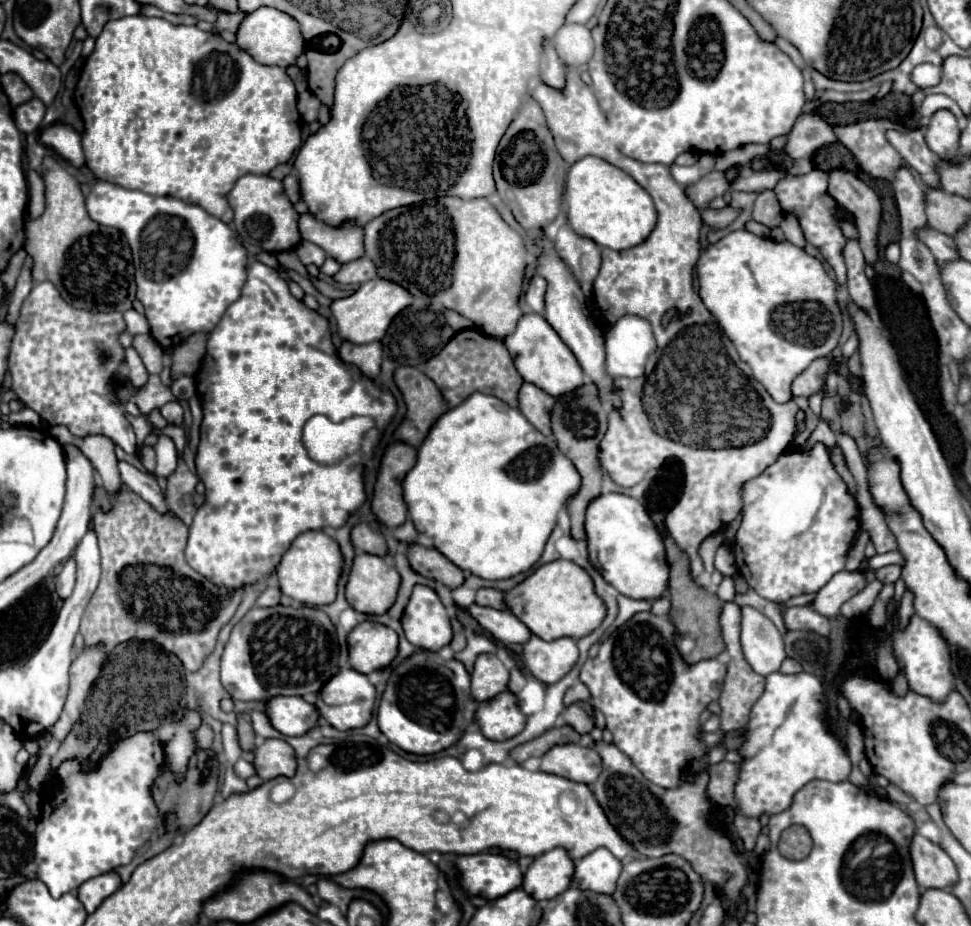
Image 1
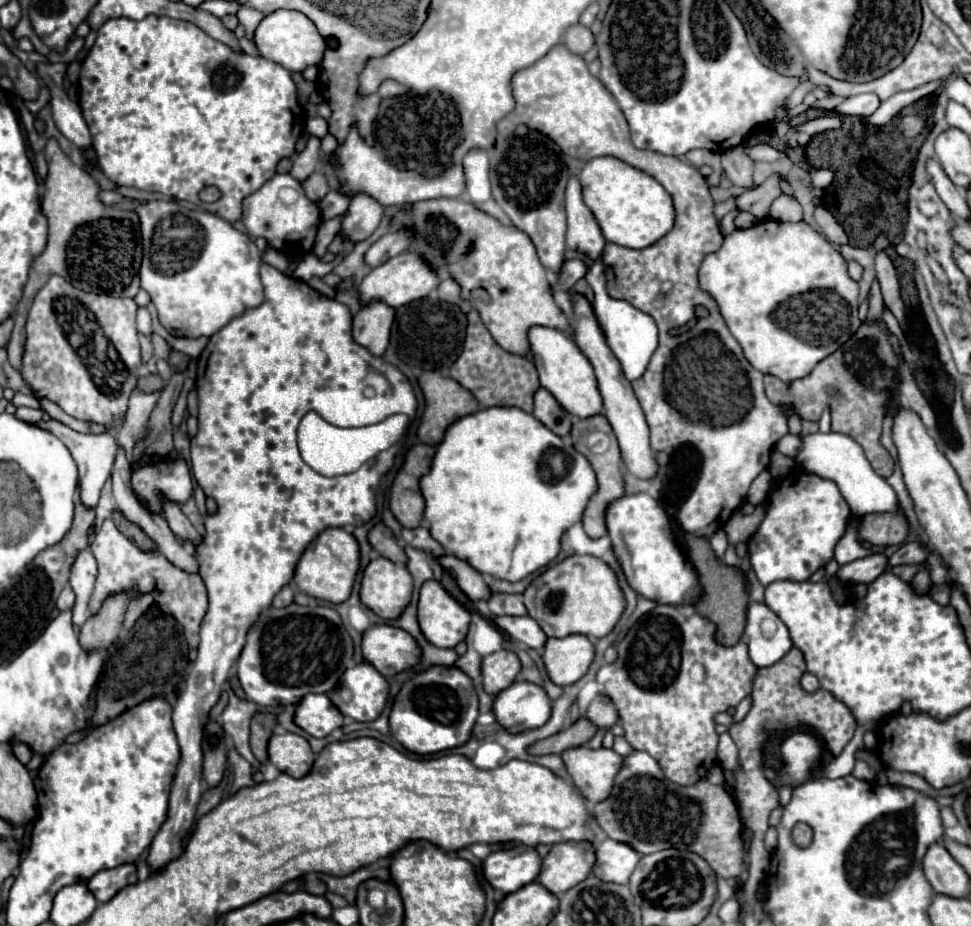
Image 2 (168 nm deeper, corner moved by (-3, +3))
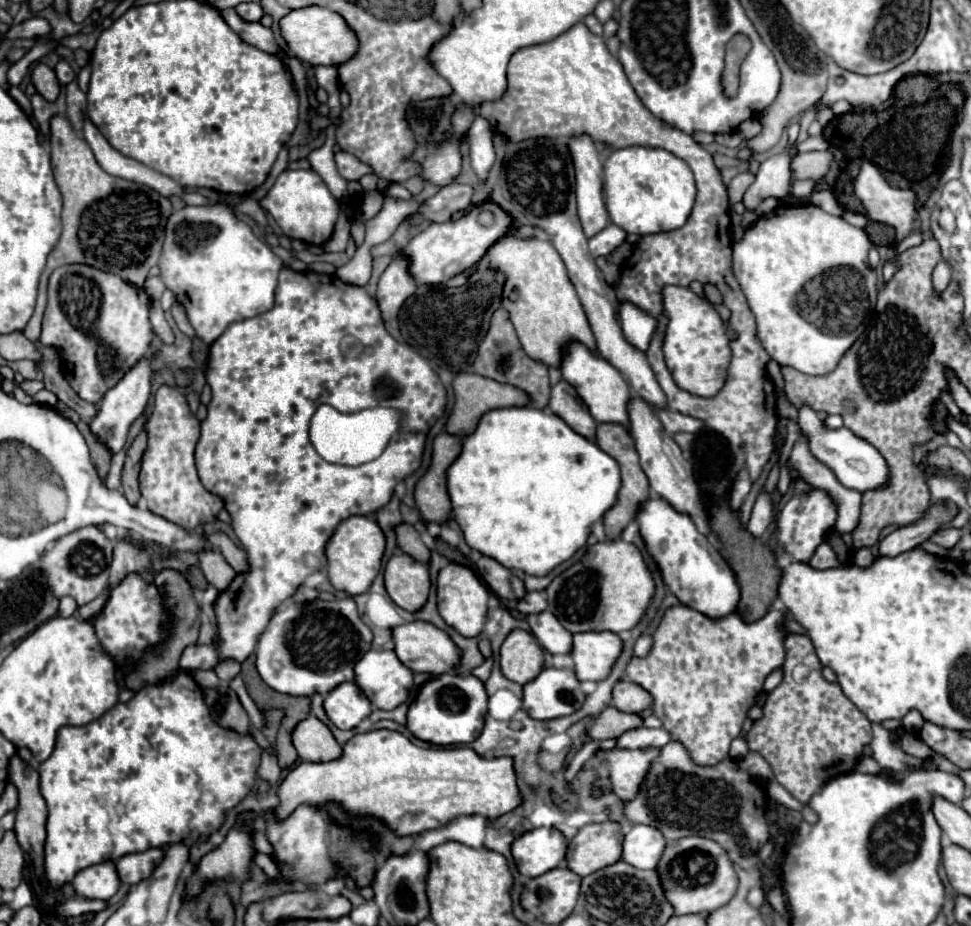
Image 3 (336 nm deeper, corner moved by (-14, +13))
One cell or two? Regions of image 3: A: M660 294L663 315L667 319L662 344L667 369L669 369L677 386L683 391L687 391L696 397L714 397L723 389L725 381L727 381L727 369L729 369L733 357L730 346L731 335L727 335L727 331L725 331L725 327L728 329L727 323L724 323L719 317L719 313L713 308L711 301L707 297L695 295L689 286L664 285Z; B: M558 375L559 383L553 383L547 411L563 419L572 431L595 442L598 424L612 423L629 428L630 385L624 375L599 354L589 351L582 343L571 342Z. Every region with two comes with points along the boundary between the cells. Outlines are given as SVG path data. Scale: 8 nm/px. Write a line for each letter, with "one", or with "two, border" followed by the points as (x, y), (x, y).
A: one
B: two, border (560, 378), (564, 378), (574, 388), (592, 418), (598, 423)

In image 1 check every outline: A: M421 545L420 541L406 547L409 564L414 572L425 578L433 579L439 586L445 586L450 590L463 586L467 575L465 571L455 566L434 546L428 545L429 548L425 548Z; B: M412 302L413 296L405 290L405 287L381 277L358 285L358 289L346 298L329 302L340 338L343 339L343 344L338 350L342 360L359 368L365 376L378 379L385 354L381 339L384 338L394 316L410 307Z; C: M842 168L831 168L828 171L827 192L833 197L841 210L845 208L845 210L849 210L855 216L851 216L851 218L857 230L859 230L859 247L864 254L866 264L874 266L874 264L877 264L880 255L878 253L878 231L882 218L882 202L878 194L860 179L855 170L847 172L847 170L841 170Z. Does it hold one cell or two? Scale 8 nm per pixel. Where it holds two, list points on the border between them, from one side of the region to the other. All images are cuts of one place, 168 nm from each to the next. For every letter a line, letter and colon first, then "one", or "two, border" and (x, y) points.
A: one
B: two, border (343, 339), (348, 339), (354, 343), (367, 343), (373, 340), (380, 341)
C: one

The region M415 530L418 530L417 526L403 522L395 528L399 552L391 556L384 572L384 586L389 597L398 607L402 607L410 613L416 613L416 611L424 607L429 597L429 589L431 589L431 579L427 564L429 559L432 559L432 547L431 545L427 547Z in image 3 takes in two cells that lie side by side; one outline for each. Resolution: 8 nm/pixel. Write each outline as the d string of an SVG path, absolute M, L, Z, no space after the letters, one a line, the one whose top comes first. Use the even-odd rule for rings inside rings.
M402 522L395 528L397 534L397 544L399 551L405 552L406 555L410 555L412 559L420 561L420 563L428 564L429 559L432 559L432 547L427 547L419 533L417 533L418 527L408 525Z
M399 551L385 567L384 586L392 601L405 611L416 613L427 603L431 579L427 564Z

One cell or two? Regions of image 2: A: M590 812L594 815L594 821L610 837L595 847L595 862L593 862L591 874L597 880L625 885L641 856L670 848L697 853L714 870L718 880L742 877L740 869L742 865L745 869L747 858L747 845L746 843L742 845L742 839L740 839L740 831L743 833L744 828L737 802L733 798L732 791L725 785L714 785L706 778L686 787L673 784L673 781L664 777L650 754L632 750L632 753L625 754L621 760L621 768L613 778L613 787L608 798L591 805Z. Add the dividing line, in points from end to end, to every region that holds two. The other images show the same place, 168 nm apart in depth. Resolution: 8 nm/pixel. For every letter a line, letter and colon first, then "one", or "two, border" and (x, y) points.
A: two, border (610, 839), (627, 844), (641, 855)

